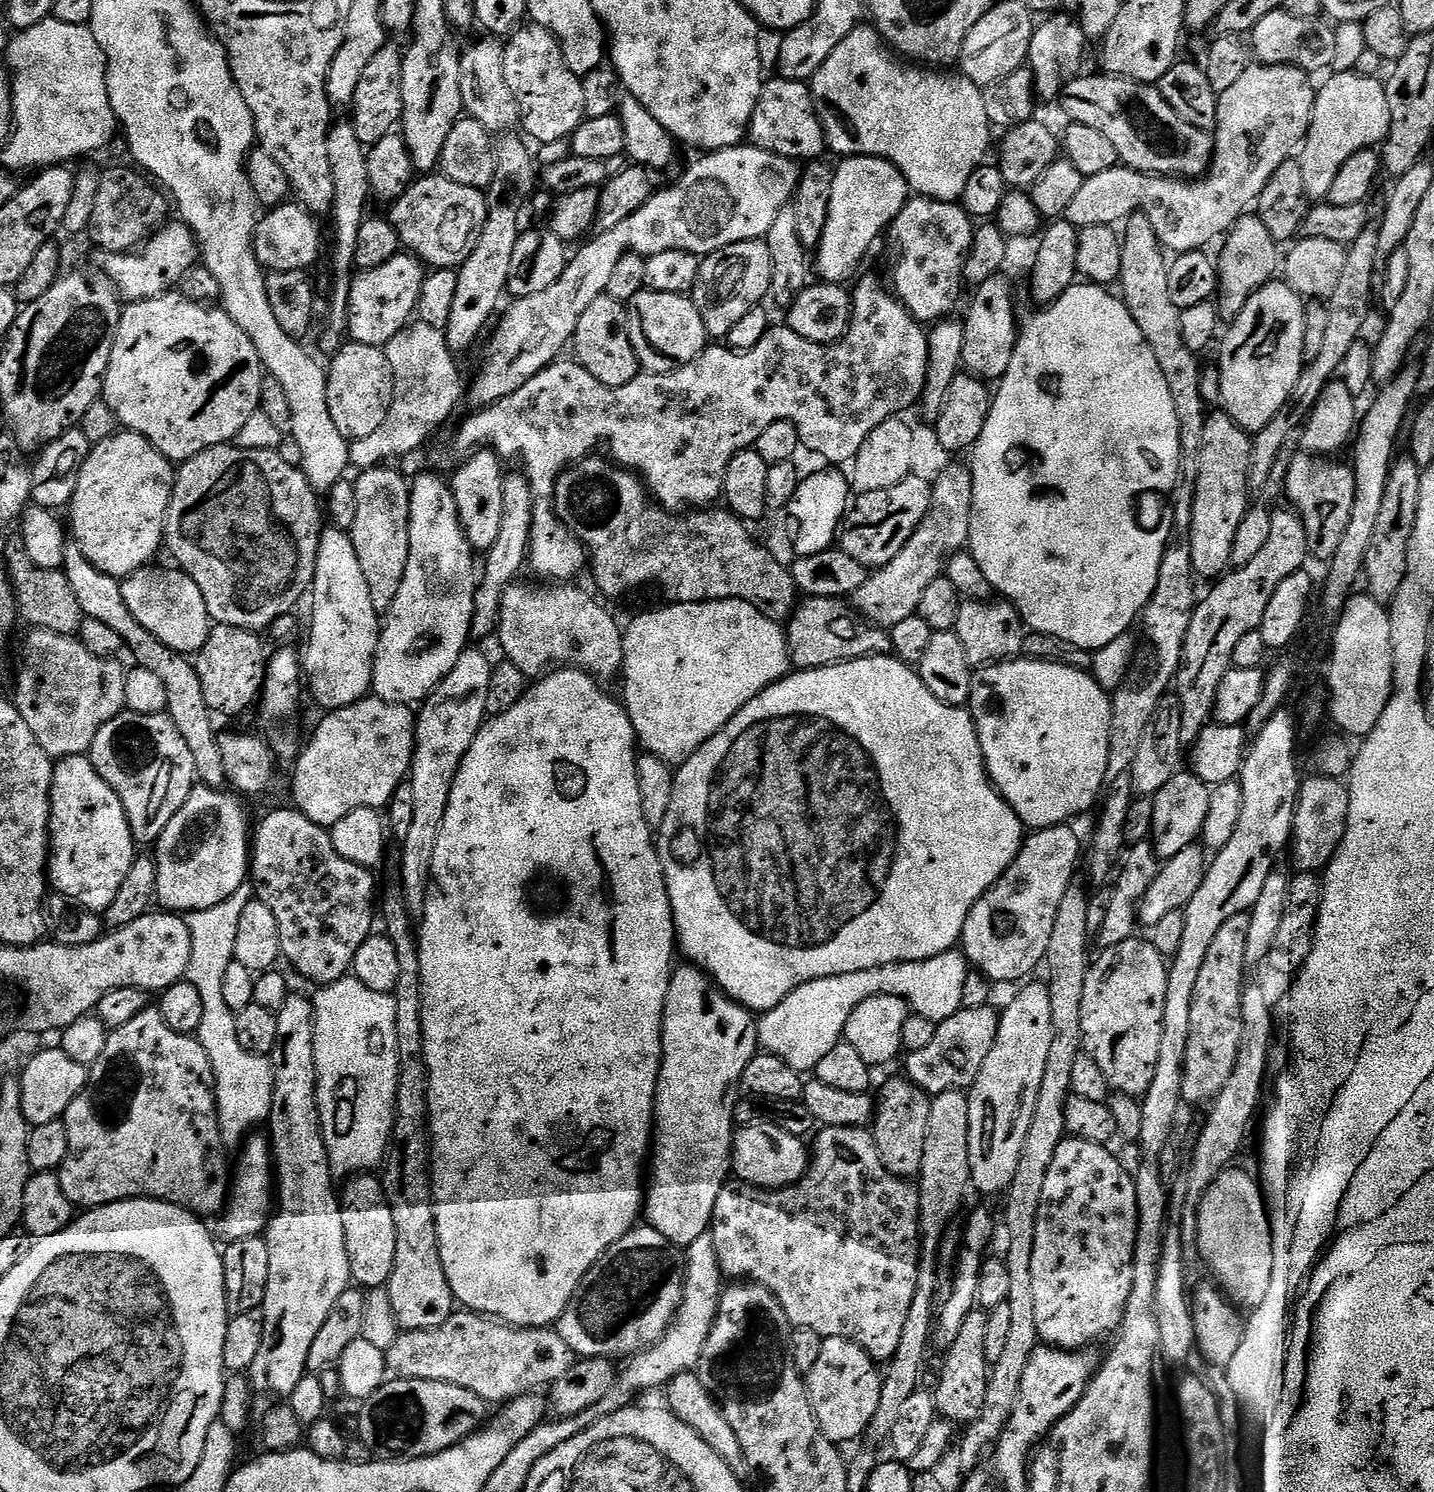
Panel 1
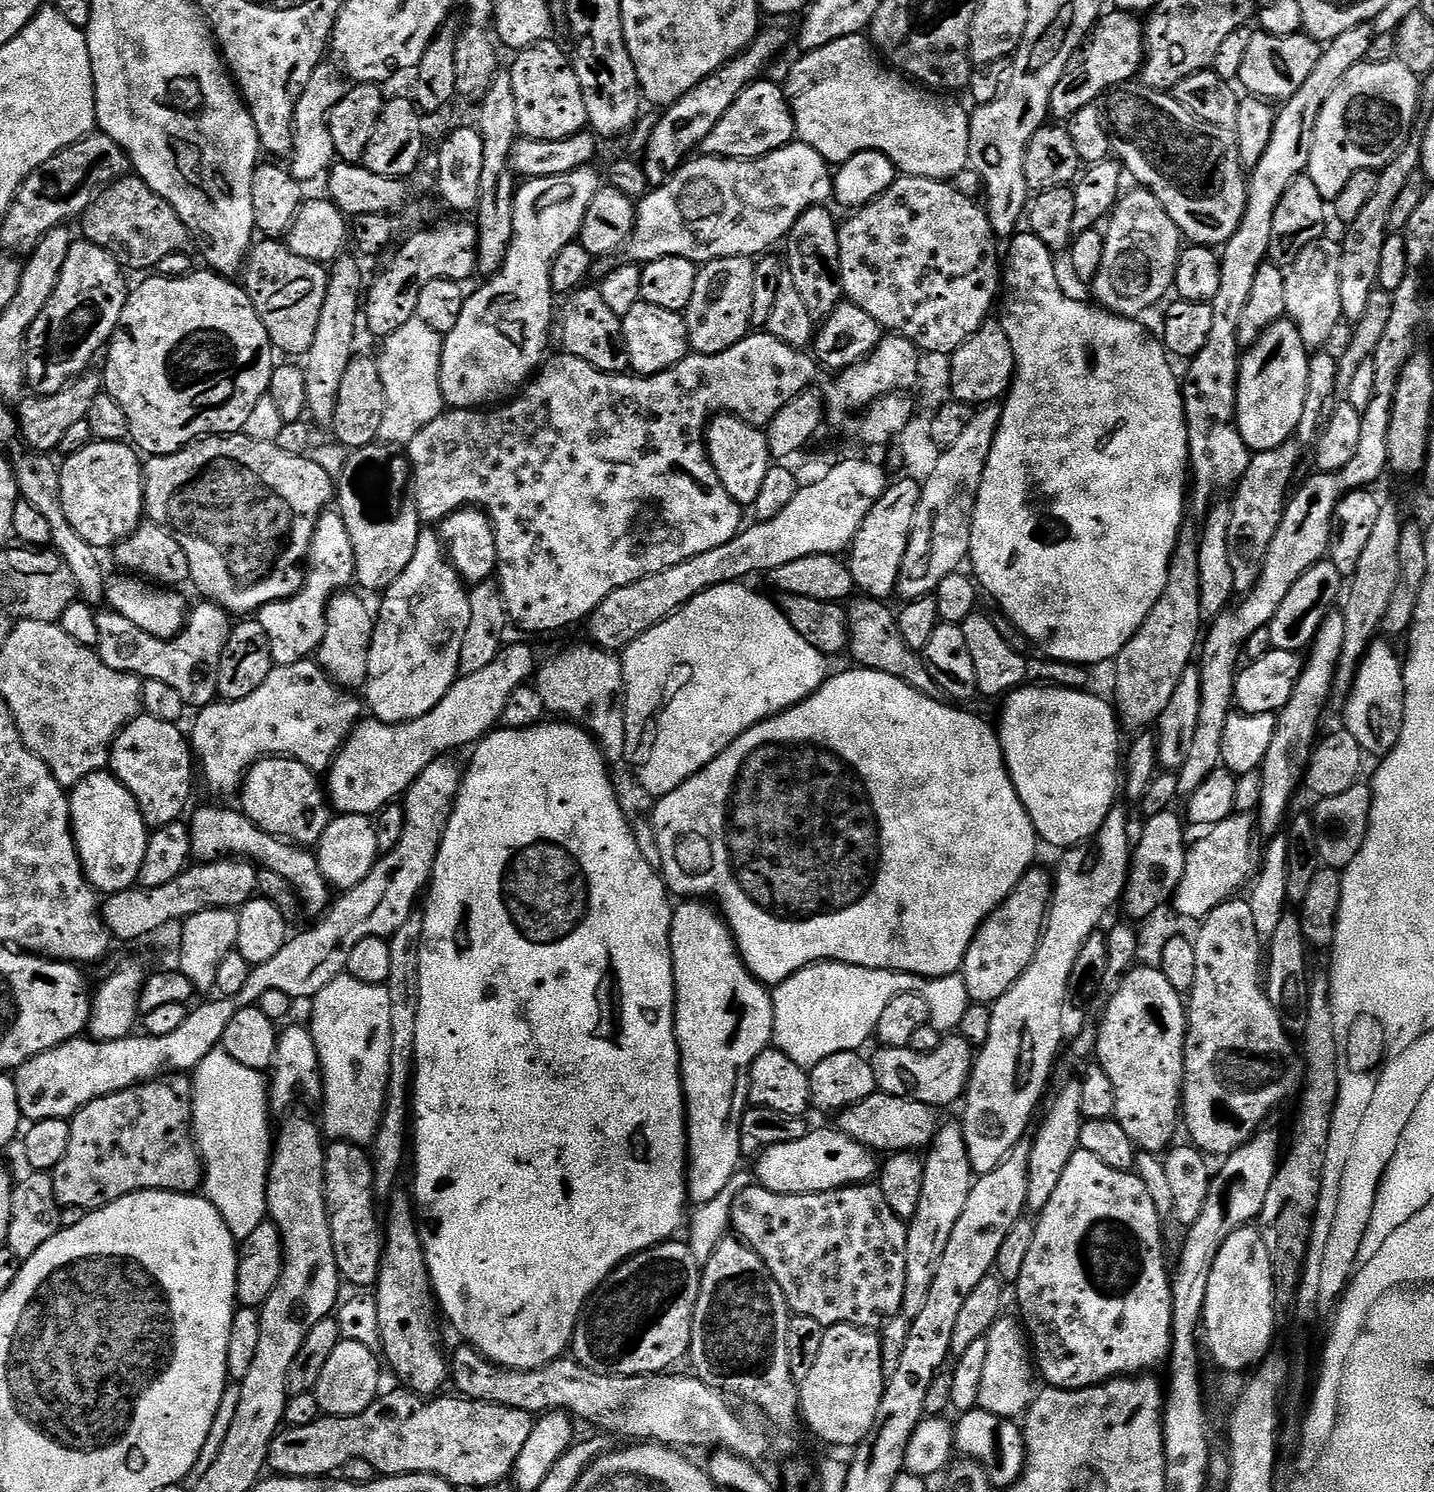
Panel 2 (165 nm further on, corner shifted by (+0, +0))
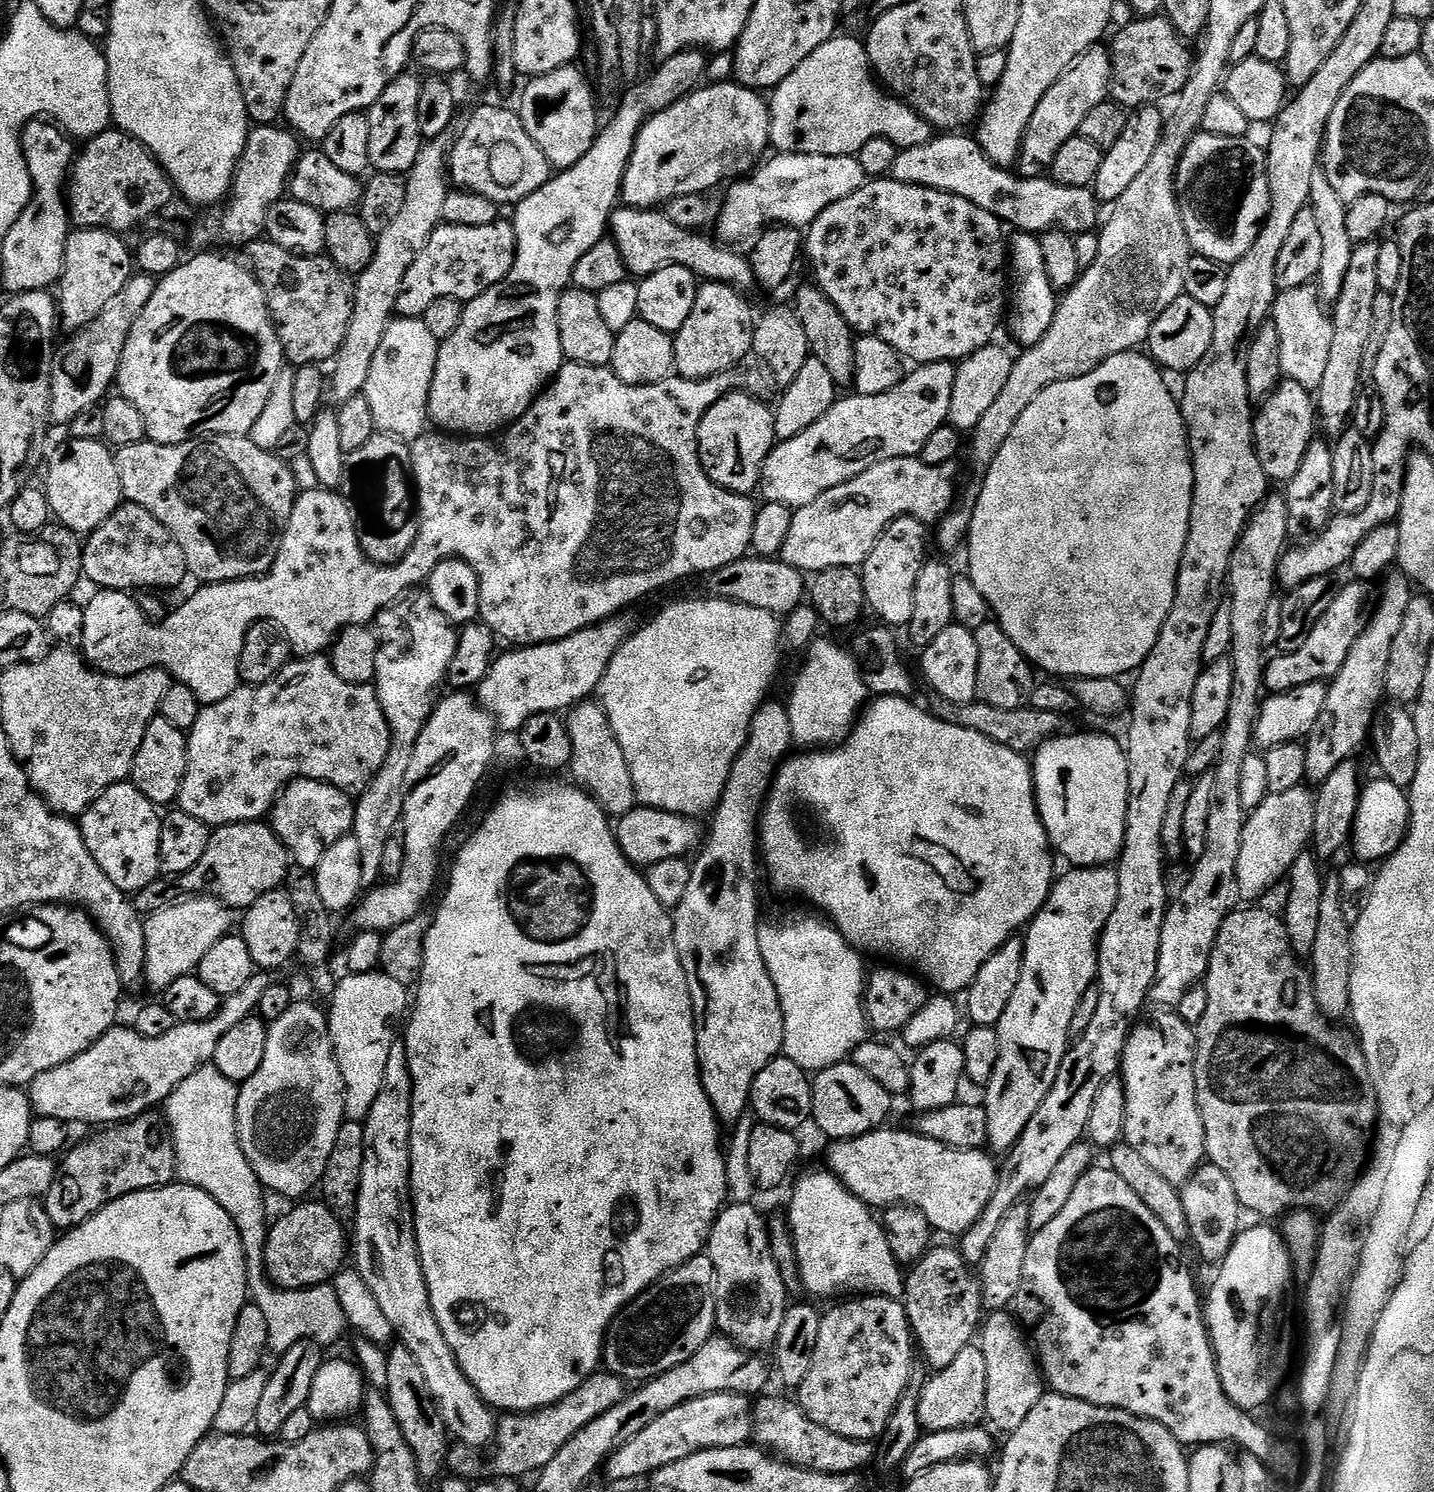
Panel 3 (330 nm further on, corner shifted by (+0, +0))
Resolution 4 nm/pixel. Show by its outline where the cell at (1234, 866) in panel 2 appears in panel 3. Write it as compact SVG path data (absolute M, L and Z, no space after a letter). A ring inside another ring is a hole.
M1301 786L1294 790L1269 792L1260 805L1247 813L1234 872L1237 897L1244 899L1241 901L1257 901L1254 899L1260 897L1268 886L1274 885L1279 879L1281 881L1287 875L1293 862L1311 845L1316 801L1313 793L1307 790L1309 791L1307 787Z

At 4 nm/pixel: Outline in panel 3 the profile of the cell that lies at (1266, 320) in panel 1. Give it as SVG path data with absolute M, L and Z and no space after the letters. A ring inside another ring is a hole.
M1281 379L1272 393L1264 397L1252 422L1258 462L1262 462L1262 470L1269 481L1286 482L1298 472L1298 466L1314 439L1312 430L1316 430L1317 426L1318 413L1313 393L1290 379Z

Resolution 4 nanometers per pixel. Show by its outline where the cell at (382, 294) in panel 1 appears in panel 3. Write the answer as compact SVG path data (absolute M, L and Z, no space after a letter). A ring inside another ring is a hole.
M504 218L490 226L454 226L441 223L429 236L426 246L406 270L398 290L395 315L423 317L430 302L450 298L467 302L481 296L512 269L516 257L516 229Z

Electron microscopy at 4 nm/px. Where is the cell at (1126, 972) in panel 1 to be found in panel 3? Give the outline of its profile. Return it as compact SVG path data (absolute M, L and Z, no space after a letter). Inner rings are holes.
M1156 1010L1153 1016L1146 1016L1133 1023L1120 1057L1118 1072L1126 1096L1123 1143L1134 1146L1134 1150L1138 1150L1138 1154L1142 1154L1147 1164L1158 1170L1166 1182L1182 1186L1206 1156L1204 1127L1196 1101L1196 1079L1192 1065L1196 1061L1196 1034L1193 1025L1186 1023L1176 1010Z

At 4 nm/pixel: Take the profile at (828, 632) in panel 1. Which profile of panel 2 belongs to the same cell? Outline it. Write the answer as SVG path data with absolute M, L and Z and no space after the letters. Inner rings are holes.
M871 598L853 599L848 614L848 647L847 651L852 652L856 659L855 663L862 668L869 668L882 674L890 674L906 686L918 690L935 700L941 699L940 687L930 678L930 670L926 666L923 655L916 652L910 646L906 646L906 638L902 638L900 621L895 611L891 612L889 606L883 600L873 600Z

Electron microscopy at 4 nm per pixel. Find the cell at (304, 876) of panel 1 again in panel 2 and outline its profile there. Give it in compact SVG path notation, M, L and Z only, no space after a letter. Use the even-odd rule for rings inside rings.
M200 808L193 814L192 820L187 821L193 857L200 862L219 857L221 854L232 858L247 858L260 868L269 868L274 870L274 874L282 874L282 878L286 878L286 882L294 886L305 913L327 913L334 892L318 866L315 851L290 844L279 836L266 834L249 816L245 816L243 811L235 811L231 812L228 808Z

